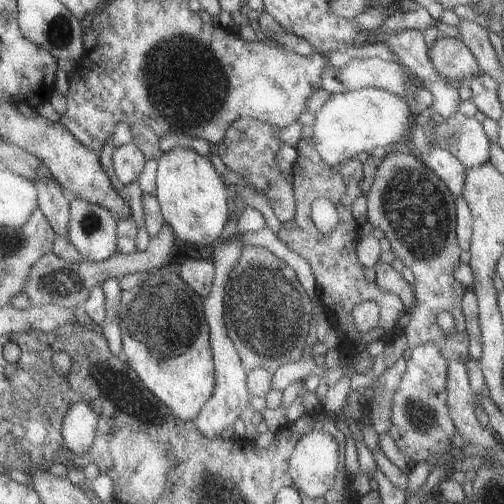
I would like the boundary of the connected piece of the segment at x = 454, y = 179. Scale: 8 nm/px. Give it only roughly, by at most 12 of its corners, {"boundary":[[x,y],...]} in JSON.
{"boundary":[[434,146],[419,160],[461,196],[466,167],[450,152]]}

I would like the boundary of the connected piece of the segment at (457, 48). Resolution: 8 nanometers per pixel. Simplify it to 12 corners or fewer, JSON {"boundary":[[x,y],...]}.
{"boundary":[[438,35],[429,64],[455,84],[479,72],[459,38]]}

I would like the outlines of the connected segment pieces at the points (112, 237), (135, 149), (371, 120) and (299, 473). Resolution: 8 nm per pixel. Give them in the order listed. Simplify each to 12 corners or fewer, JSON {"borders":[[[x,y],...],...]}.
{"borders":[[[70,196],[67,239],[82,261],[116,249],[116,220]],[[134,142],[112,150],[111,166],[119,184],[136,180],[145,151]],[[330,94],[310,139],[333,166],[409,137],[403,97]],[[310,429],[287,459],[293,486],[316,499],[336,487],[337,443]]]}

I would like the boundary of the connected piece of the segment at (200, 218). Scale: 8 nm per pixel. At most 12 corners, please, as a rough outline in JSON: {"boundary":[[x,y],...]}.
{"boundary":[[158,156],[155,190],[177,244],[209,246],[227,196],[208,156]]}

